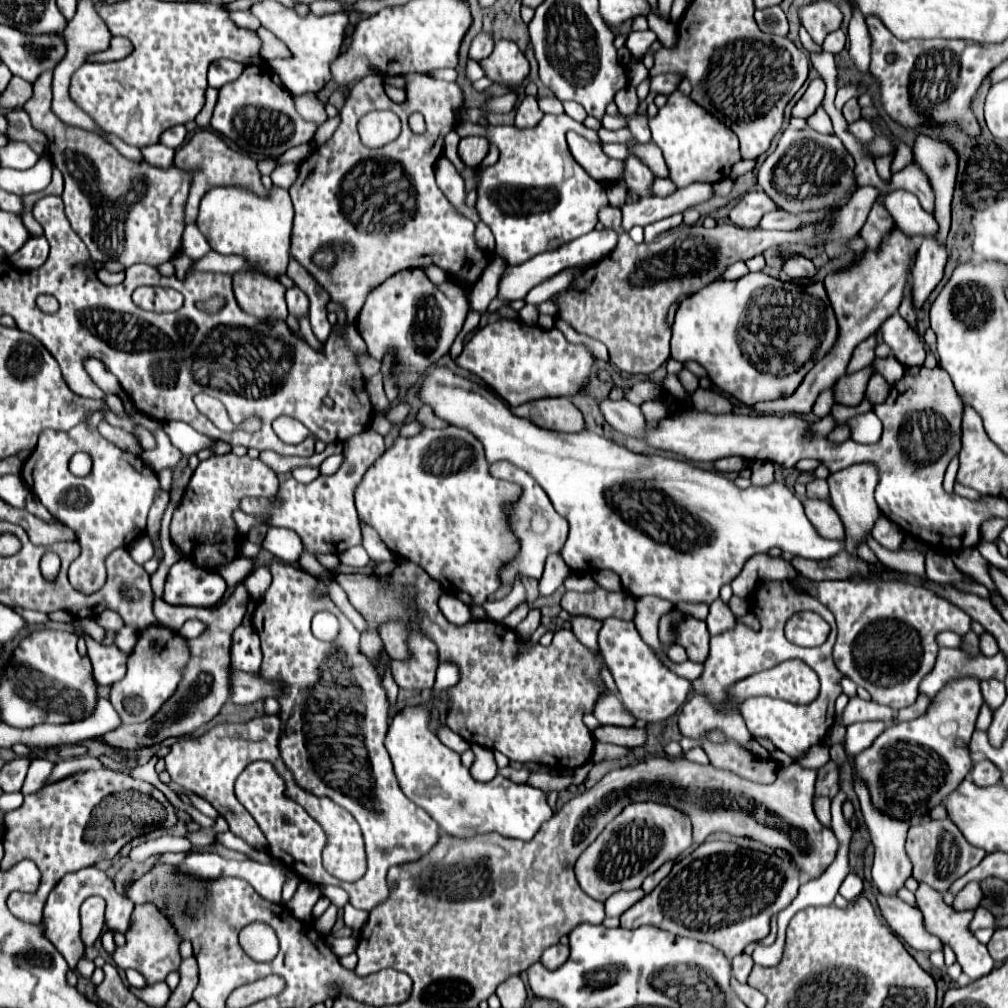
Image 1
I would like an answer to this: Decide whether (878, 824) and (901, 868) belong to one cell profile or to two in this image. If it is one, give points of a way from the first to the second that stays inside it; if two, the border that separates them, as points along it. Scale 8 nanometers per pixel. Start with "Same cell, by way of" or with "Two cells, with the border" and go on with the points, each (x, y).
Same cell, by way of (904, 865)

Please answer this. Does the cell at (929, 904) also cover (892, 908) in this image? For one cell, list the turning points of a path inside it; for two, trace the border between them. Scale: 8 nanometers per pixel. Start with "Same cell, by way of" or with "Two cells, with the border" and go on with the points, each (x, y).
Two cells, with the border (917, 906), (921, 910), (925, 929), (930, 934), (936, 935), (941, 940), (941, 943), (944, 943), (944, 946)

